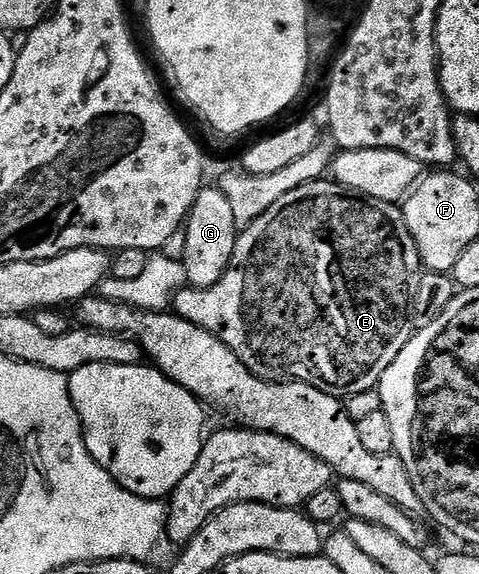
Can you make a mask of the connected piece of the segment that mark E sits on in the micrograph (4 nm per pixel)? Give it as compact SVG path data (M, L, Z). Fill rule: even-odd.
M321 178L299 186L298 189L284 194L262 217L256 218L241 229L230 266L226 273L211 288L187 286L174 295L172 311L174 315L200 326L211 332L224 346L228 346L252 370L252 374L263 378L289 378L305 384L316 386L328 394L339 398L358 396L361 392L373 393L377 389L380 378L392 362L396 362L396 354L408 346L412 335L412 313L416 290L420 286L420 278L424 269L422 259L416 250L416 242L404 222L404 214L398 204L389 204L372 199L371 196L355 194L349 188L339 184L333 178Z

